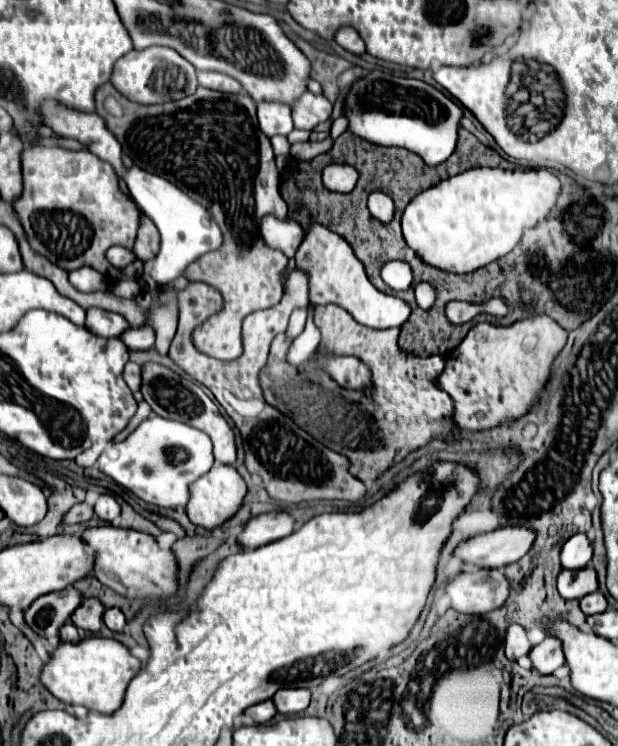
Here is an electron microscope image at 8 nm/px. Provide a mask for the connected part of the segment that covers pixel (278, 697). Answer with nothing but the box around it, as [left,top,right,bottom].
[272,689,310,715]

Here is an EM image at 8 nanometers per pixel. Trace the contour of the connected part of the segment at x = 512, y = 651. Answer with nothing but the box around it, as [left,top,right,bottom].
[506,625,530,661]

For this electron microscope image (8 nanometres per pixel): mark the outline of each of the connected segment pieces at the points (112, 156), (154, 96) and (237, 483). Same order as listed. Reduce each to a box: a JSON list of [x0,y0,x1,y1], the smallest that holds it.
[[42,101,122,177],[112,47,198,105],[186,461,246,529]]

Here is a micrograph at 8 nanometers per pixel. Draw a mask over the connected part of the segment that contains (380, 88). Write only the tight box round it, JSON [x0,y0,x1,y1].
[344,71,462,165]

